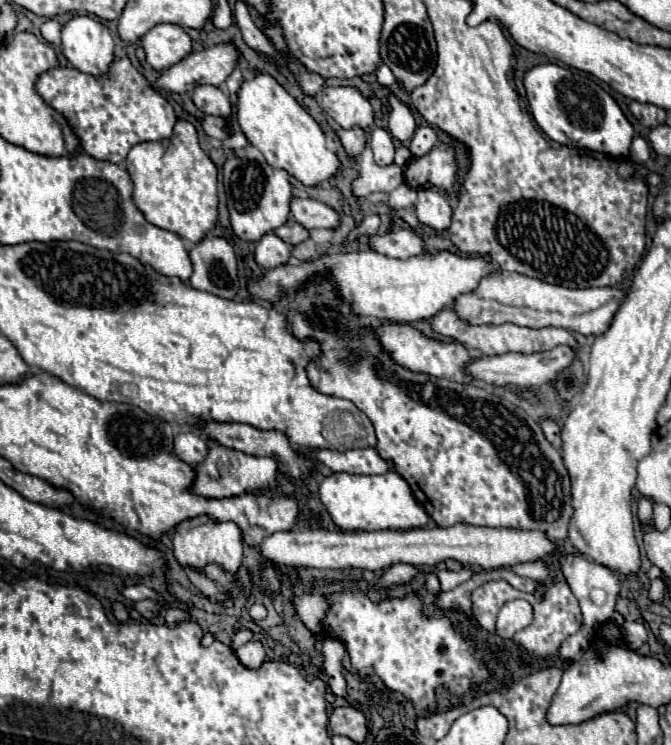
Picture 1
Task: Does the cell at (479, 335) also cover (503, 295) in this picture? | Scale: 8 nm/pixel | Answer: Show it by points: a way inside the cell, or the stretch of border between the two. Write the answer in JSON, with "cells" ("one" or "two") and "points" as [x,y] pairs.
{"cells":"two","points":[[449,309],[452,309],[453,313],[462,322],[465,322],[465,325],[470,326],[499,326],[512,323],[536,330],[548,328]]}

